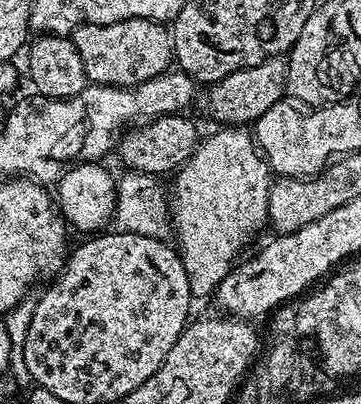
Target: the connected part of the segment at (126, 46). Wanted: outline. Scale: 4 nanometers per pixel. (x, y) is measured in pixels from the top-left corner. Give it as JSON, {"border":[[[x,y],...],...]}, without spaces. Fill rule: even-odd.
{"border":[[[127,18],[114,24],[90,24],[72,31],[74,48],[82,56],[82,68],[86,68],[89,83],[98,86],[138,86],[148,80],[154,80],[159,74],[167,74],[174,62],[172,53],[172,35],[167,25],[151,22],[145,18]]]}

